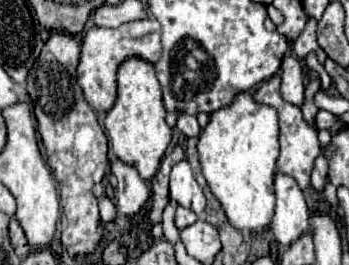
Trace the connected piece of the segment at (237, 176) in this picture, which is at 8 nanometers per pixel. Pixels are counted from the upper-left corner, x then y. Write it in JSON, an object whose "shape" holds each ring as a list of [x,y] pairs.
{"shape":[[[241,92],[229,106],[209,114],[207,126],[199,136],[199,162],[211,192],[221,202],[229,222],[241,232],[257,232],[269,226],[275,194],[273,176],[279,156],[277,112],[271,106],[253,102],[251,92]]]}

